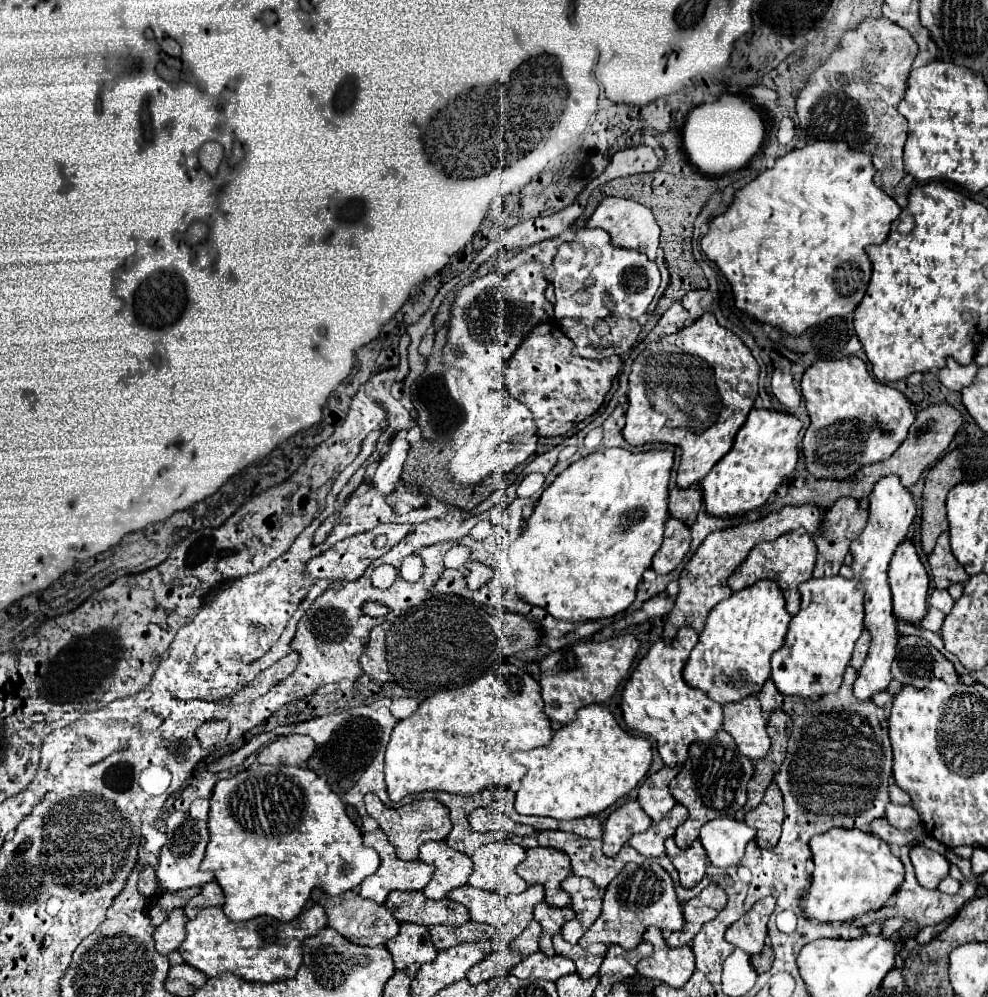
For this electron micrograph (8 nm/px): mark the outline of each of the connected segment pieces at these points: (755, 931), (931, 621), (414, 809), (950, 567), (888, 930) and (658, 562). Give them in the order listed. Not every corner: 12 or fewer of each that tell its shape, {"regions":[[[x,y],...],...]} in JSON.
{"regions":[[[772,895],[756,901],[730,925],[726,941],[750,955],[766,943]],[[928,607],[922,627],[928,631],[938,631],[942,627],[944,615]],[[376,795],[366,811],[396,845],[400,859],[418,859],[424,841],[442,841],[452,829],[436,799],[400,809]],[[948,533],[938,537],[928,557],[934,585],[948,589],[968,581],[950,551]],[[900,915],[888,919],[882,933],[890,937],[904,927],[904,917]],[[670,517],[652,559],[660,575],[674,571],[690,551],[690,527]]]}

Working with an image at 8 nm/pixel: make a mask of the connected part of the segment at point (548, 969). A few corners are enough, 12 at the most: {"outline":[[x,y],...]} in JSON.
{"outline":[[542,951],[512,967],[520,979],[558,981],[576,973],[572,959]]}

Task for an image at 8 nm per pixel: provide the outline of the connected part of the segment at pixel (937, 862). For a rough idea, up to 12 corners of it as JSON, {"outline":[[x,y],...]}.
{"outline":[[910,849],[916,879],[926,889],[936,889],[948,875],[950,863],[944,855]]}

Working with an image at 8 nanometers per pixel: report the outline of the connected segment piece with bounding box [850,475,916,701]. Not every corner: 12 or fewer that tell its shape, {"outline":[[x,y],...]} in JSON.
{"outline":[[886,475],[850,545],[872,633],[854,695],[888,691],[898,633],[886,571],[916,501]]}

